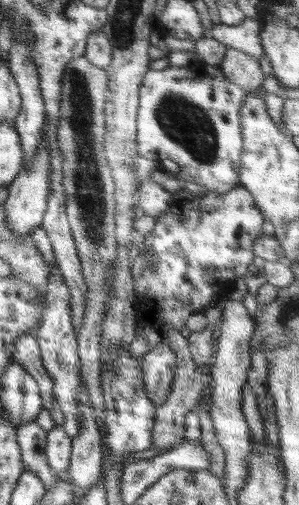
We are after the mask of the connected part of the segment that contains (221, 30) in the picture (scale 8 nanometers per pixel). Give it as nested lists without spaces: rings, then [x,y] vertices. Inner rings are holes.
[[[246,18],[241,24],[233,26],[214,25],[213,28],[204,30],[204,37],[217,39],[226,47],[231,46],[253,58],[261,59],[263,56],[260,23],[257,18]]]

